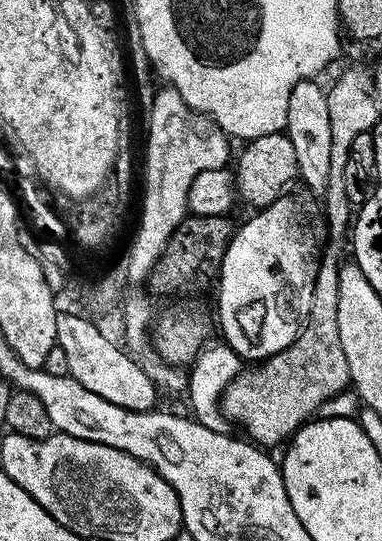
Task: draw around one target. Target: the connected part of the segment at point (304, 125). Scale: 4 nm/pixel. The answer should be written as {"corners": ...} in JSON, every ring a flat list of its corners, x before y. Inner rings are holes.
{"corners":[[302,79,288,97,286,136,292,141,298,166,297,178,307,192,315,197,328,189,328,172,332,169,332,124,328,117,328,101,324,87,314,79]]}

